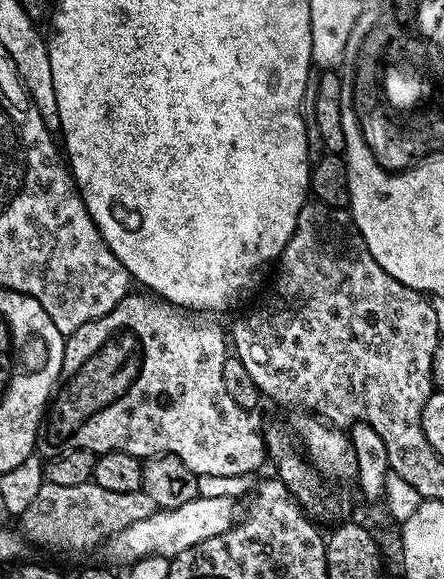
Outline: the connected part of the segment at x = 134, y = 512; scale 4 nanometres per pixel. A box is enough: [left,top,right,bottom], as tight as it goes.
[19,481,156,551]

